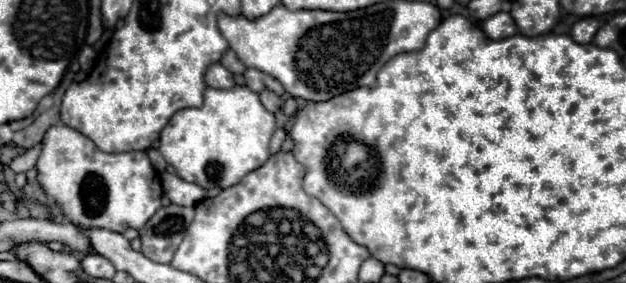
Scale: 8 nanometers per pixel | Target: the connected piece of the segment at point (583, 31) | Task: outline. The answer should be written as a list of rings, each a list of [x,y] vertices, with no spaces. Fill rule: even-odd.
[[[583,18],[575,22],[575,26],[571,28],[571,38],[579,44],[589,44],[593,42],[599,28],[601,28],[601,22],[597,18]]]

